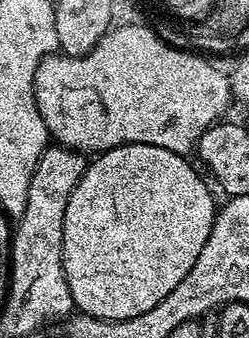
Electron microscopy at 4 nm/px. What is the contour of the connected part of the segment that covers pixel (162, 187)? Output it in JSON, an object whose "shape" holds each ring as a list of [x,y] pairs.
{"shape":[[[123,144],[122,146],[116,146],[110,150],[106,150],[104,154],[96,155],[96,157],[86,165],[83,176],[79,180],[79,184],[75,184],[75,192],[71,192],[71,196],[67,200],[69,213],[63,216],[63,260],[61,261],[65,269],[65,275],[67,276],[67,284],[71,288],[73,305],[80,313],[99,316],[103,320],[127,320],[131,316],[140,316],[142,312],[148,312],[151,308],[155,308],[155,304],[159,304],[159,300],[163,300],[163,296],[168,296],[170,292],[175,289],[175,284],[179,284],[179,280],[183,280],[183,276],[187,276],[187,272],[191,272],[195,260],[199,260],[199,252],[203,252],[203,244],[207,244],[207,236],[211,236],[211,228],[213,227],[214,220],[217,218],[219,206],[218,203],[213,203],[213,194],[209,191],[210,183],[206,181],[204,177],[201,179],[200,176],[197,175],[198,167],[196,165],[193,167],[192,164],[188,162],[189,160],[190,159],[186,157],[186,155],[176,154],[167,148],[159,148],[151,144]]]}

